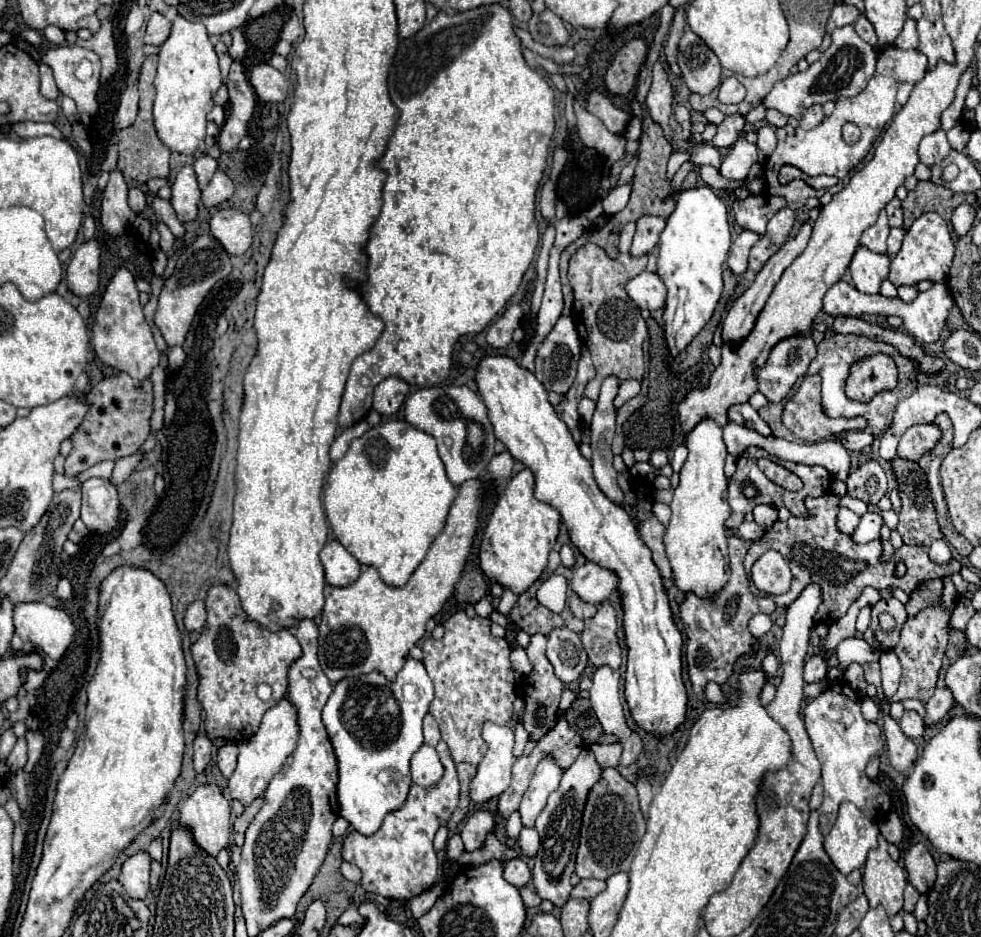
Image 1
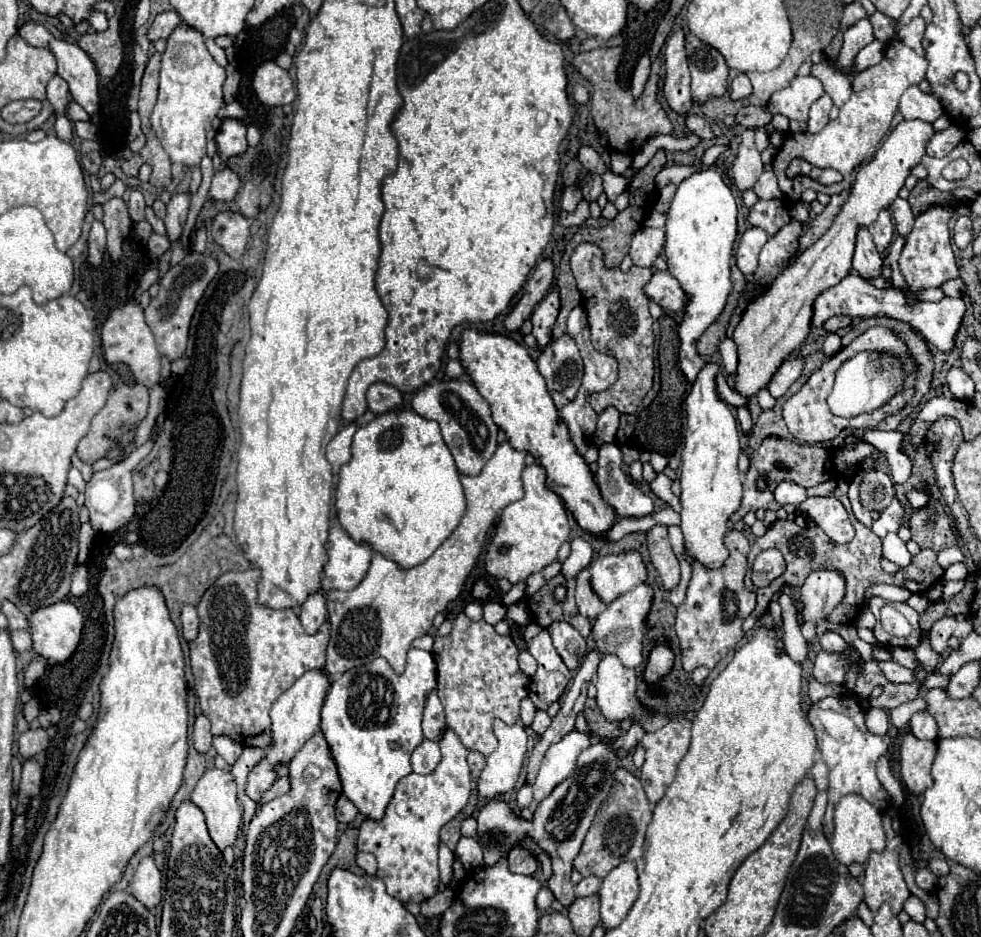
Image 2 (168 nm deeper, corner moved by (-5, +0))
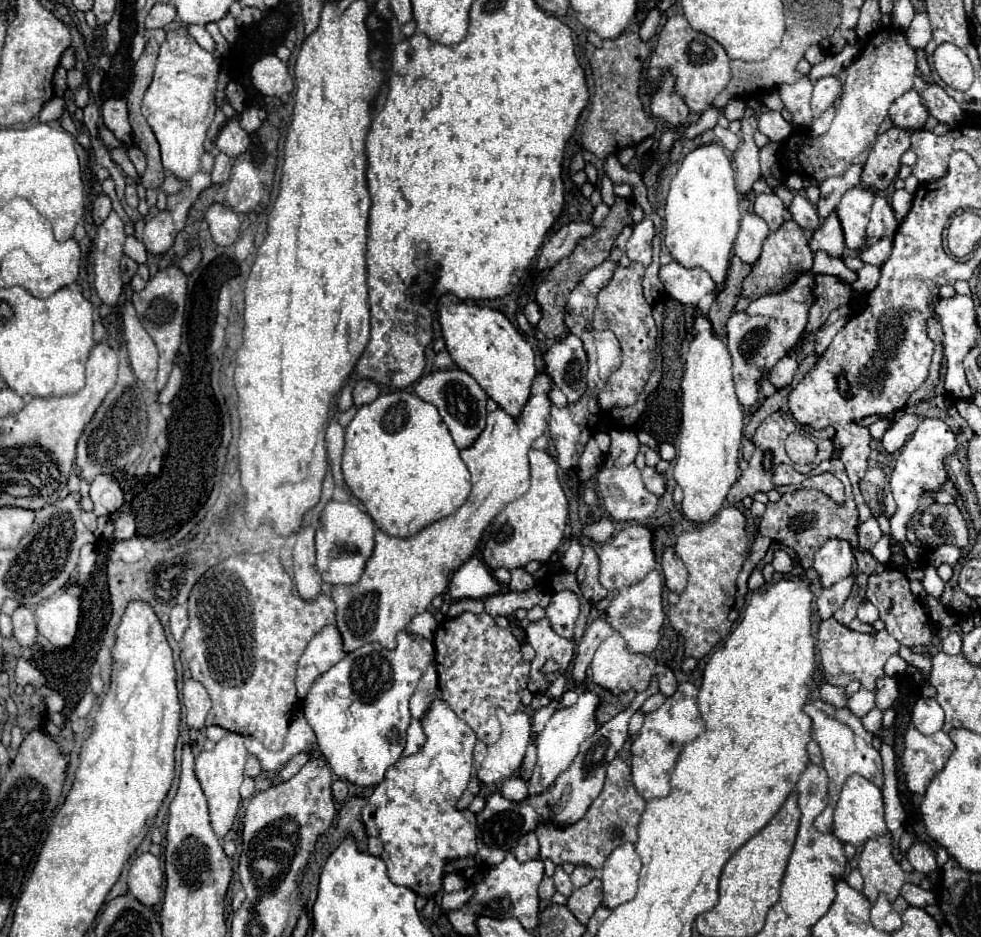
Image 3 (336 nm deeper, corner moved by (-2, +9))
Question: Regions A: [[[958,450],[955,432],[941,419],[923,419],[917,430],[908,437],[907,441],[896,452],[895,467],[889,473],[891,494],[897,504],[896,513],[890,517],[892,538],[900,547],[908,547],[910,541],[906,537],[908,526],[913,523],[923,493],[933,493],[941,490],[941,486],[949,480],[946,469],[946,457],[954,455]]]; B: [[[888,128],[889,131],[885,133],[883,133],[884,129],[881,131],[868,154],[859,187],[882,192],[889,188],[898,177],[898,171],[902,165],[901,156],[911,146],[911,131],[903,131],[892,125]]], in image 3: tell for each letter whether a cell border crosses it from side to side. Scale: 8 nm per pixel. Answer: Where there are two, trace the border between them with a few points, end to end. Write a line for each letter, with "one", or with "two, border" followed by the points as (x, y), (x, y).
A: one
B: one

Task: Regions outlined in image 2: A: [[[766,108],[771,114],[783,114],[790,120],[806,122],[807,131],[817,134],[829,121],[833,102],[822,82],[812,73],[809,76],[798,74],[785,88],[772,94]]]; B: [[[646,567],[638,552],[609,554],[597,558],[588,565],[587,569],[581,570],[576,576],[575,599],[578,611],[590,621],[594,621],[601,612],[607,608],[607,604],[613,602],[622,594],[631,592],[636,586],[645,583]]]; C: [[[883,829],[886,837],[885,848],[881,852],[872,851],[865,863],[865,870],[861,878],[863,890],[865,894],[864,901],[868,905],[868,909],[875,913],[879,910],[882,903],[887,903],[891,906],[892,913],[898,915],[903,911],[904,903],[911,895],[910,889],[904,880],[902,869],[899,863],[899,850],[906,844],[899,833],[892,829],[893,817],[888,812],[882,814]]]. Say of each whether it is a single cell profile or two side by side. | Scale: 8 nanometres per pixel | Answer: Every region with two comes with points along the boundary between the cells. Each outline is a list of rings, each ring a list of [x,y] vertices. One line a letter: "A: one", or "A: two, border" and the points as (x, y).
A: two, border (825, 93), (809, 108), (807, 122)
B: two, border (588, 568), (590, 587), (606, 605)
C: one

